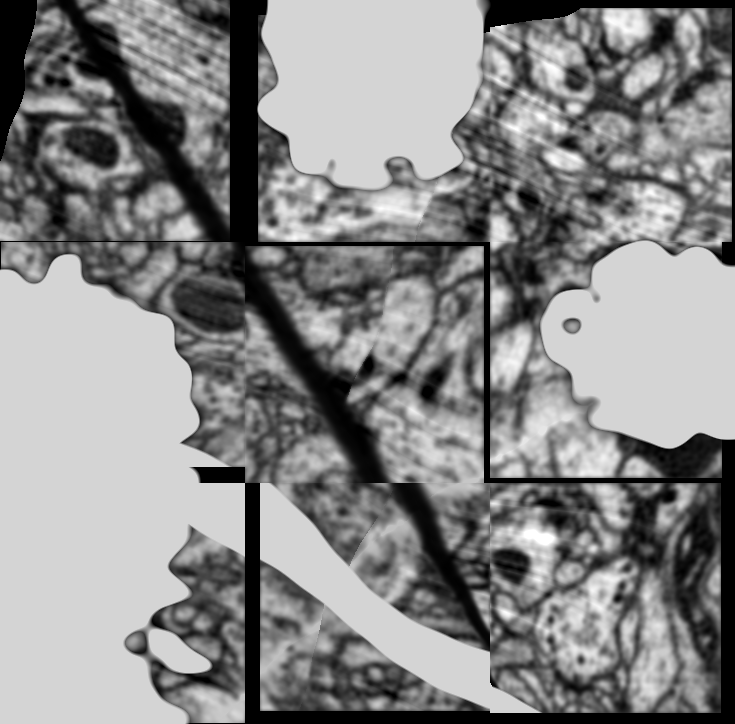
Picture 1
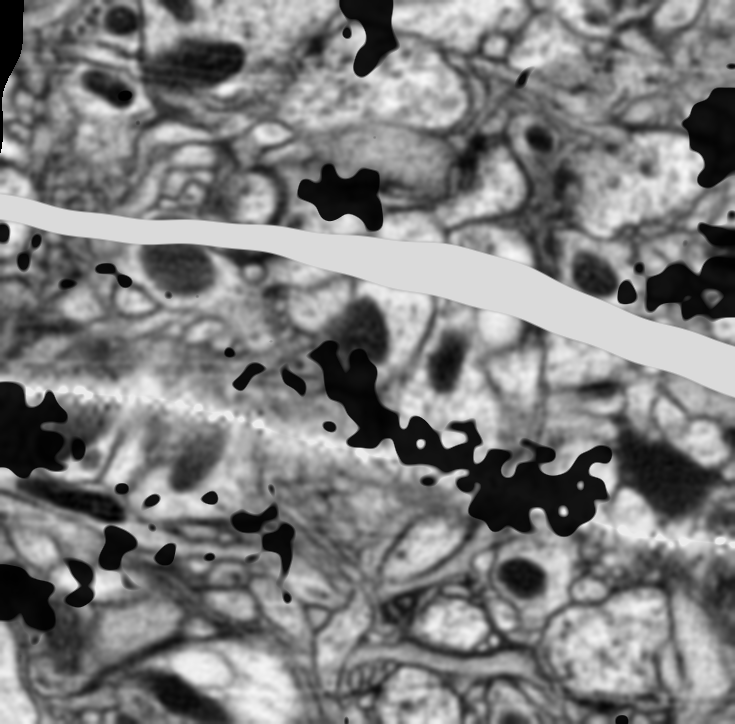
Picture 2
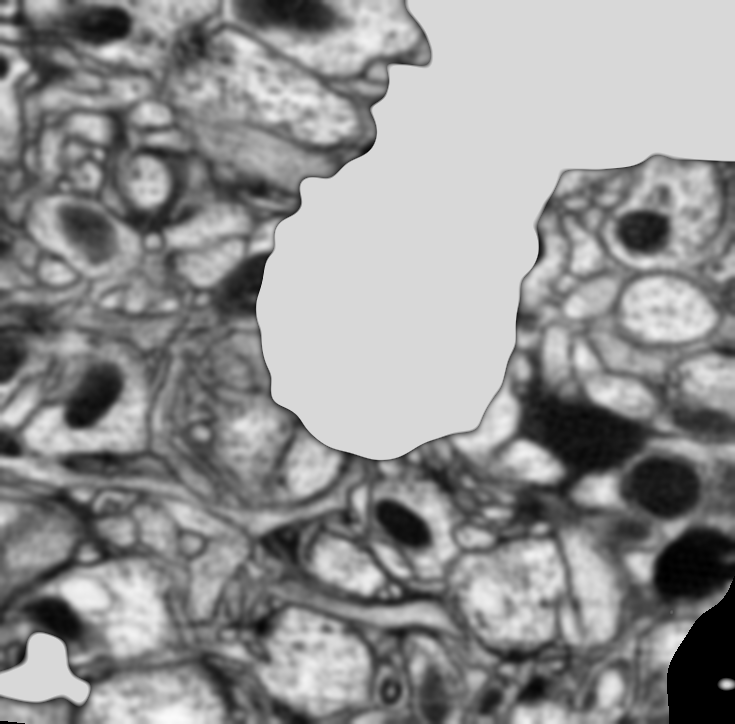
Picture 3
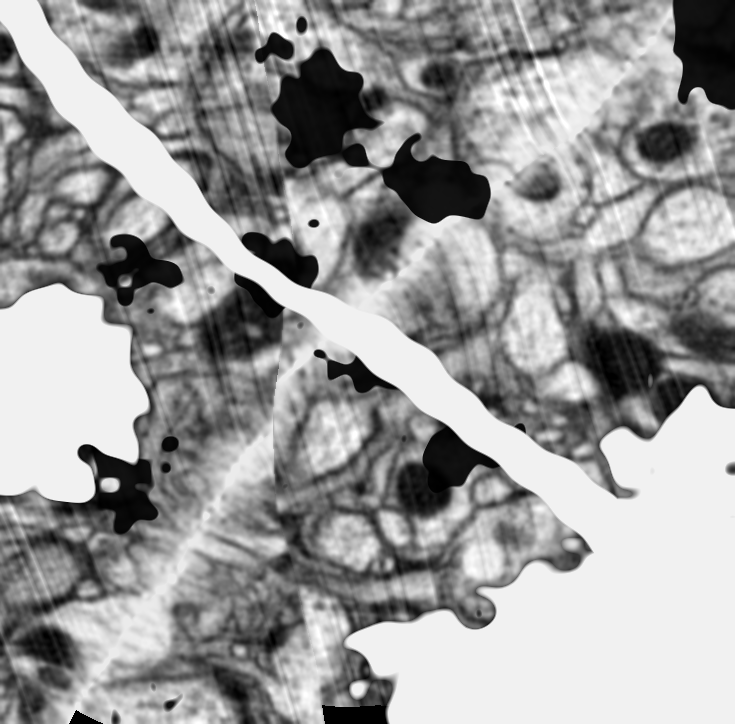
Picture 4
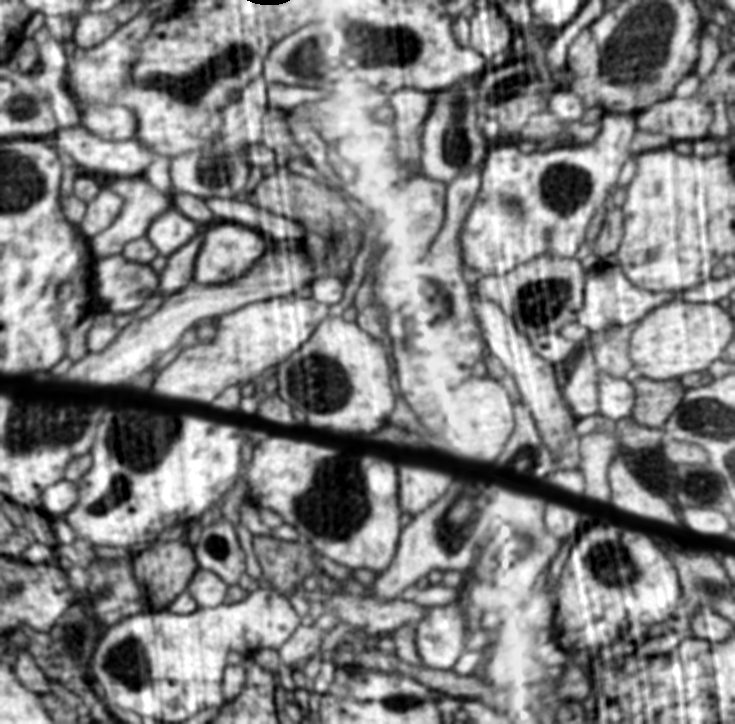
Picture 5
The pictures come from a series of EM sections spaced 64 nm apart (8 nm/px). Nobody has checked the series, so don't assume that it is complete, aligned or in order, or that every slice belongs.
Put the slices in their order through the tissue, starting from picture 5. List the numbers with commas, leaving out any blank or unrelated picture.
5, 4, 3, 2, 1

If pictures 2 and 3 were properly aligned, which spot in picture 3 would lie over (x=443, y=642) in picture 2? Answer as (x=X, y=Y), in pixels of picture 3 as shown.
(x=336, y=585)

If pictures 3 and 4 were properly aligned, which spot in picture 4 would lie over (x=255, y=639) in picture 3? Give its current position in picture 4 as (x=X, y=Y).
(x=264, y=655)

